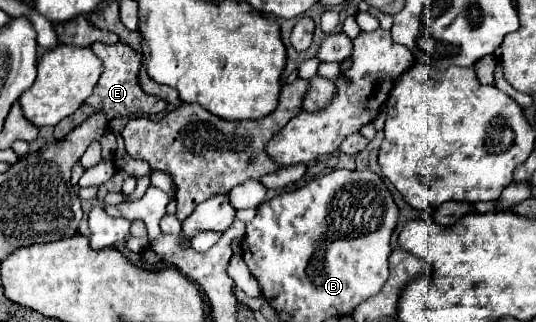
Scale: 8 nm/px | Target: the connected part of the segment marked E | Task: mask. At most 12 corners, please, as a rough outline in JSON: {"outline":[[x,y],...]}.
{"outline":[[126,43],[90,47],[104,63],[94,93],[54,127],[66,137],[94,111],[156,115],[166,103],[138,85],[142,57]]}

